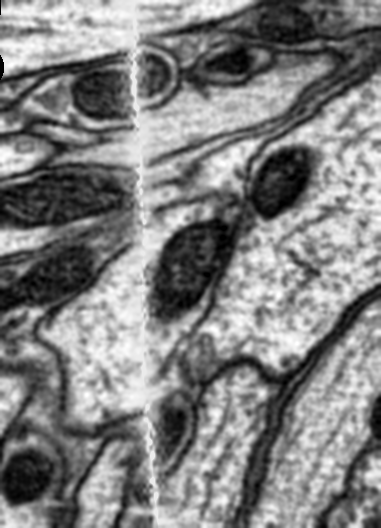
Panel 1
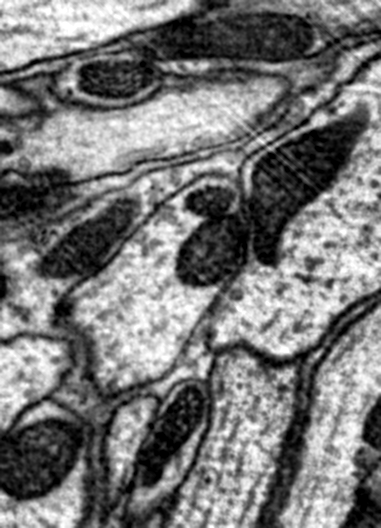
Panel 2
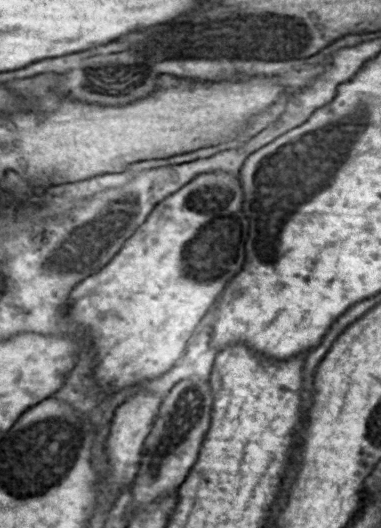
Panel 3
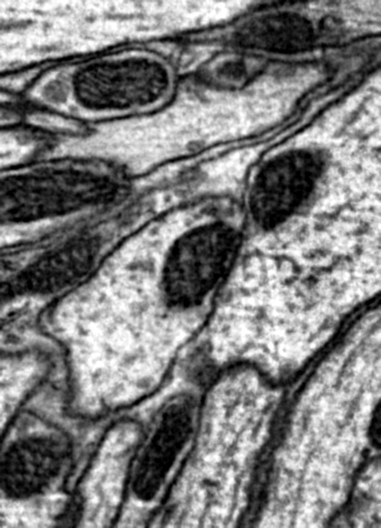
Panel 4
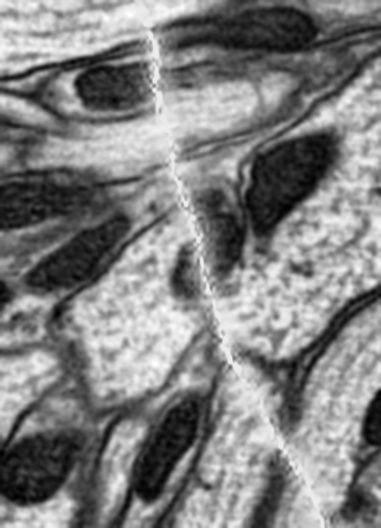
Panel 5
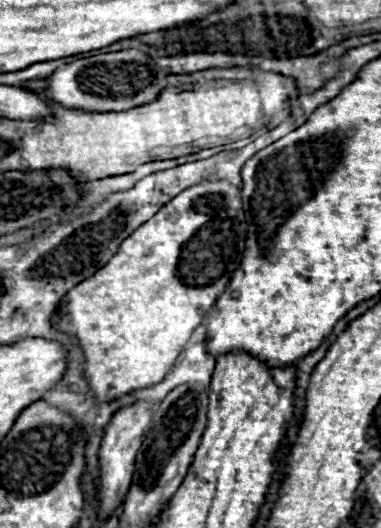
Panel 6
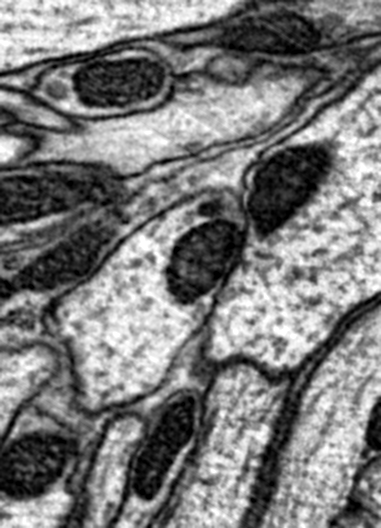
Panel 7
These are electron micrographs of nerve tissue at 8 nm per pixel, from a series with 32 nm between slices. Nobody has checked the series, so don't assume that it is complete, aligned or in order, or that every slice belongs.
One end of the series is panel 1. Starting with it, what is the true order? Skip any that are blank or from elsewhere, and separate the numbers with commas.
1, 4, 7, 5, 6, 2, 3

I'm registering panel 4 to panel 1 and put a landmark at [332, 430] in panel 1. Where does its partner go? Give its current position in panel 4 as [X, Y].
[332, 438]

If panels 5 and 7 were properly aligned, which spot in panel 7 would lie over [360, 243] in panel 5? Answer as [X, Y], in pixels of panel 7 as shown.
[362, 248]

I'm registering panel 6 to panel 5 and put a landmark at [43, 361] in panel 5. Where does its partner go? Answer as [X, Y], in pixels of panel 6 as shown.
[41, 356]

